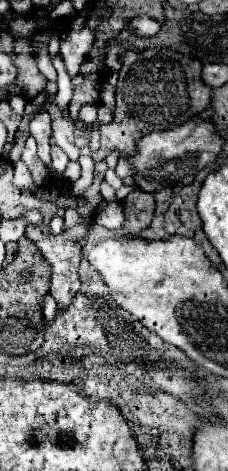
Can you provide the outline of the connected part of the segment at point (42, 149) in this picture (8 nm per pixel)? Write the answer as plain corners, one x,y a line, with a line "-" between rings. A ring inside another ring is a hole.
37,114
33,120
31,120
31,126
29,126
30,135
37,140
37,146
39,146
39,158
43,160
45,166
51,166
51,156
49,156
49,138
51,138
51,119
49,116
41,116

